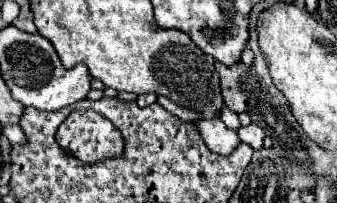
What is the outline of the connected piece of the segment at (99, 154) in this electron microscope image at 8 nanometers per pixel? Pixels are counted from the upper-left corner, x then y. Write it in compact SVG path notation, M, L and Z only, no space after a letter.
M93 110L69 114L57 130L57 140L83 162L99 162L123 152L121 132Z

